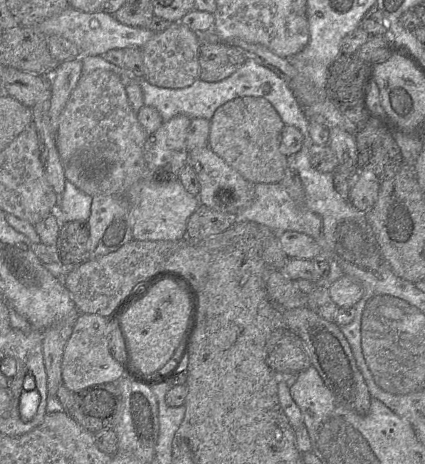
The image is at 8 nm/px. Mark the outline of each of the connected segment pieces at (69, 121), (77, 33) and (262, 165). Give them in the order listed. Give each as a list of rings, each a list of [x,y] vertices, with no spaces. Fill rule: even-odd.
[[[97,69],[86,75],[82,75],[79,79],[77,85],[70,94],[65,107],[63,108],[58,121],[58,130],[57,130],[57,149],[60,156],[60,160],[64,170],[65,179],[75,185],[80,191],[89,195],[90,197],[96,195],[122,195],[127,198],[132,212],[132,236],[134,240],[184,240],[186,237],[187,230],[187,221],[192,213],[200,206],[200,201],[197,196],[190,194],[179,181],[178,177],[172,178],[160,178],[160,179],[144,179],[144,160],[143,160],[143,148],[146,142],[146,139],[149,137],[149,134],[144,130],[137,119],[137,115],[134,110],[131,108],[127,93],[126,86],[123,83],[121,77],[112,71]],[[81,150],[93,150],[97,152],[108,164],[108,173],[107,175],[100,179],[93,179],[87,176],[87,174],[72,160],[72,157]]]
[[[72,7],[41,21],[34,28],[45,37],[58,35],[69,40],[78,48],[81,57],[102,56],[112,49],[137,48],[141,50],[155,35],[148,28],[136,28],[121,24],[111,14],[104,12],[86,13]]]
[[[241,97],[220,106],[210,120],[208,147],[252,183],[280,183],[288,157],[280,152],[284,123],[262,97]]]

